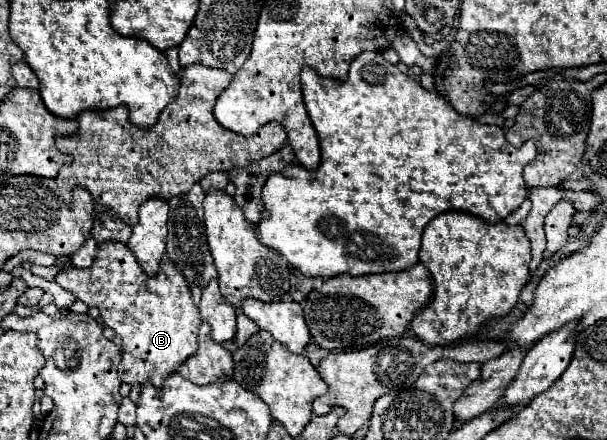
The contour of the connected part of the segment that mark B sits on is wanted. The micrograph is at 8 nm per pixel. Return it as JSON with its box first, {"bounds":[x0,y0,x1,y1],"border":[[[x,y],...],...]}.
{"bounds":[55,242,201,388],"border":[[[119,242],[99,244],[97,258],[89,270],[73,268],[57,272],[55,282],[75,294],[87,306],[99,308],[105,326],[121,336],[123,360],[119,364],[119,378],[125,384],[153,384],[163,388],[163,382],[177,372],[177,368],[197,352],[197,332],[201,316],[193,304],[191,290],[183,282],[183,274],[163,258],[155,278],[143,274],[131,250]]]}

